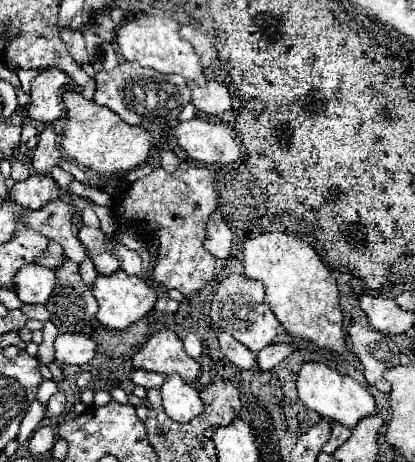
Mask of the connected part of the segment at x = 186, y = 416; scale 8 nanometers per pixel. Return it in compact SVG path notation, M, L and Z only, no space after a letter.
M179 375L167 377L167 381L161 385L161 395L165 413L173 421L185 423L205 411L205 403L201 401L199 391L193 385L185 383Z

